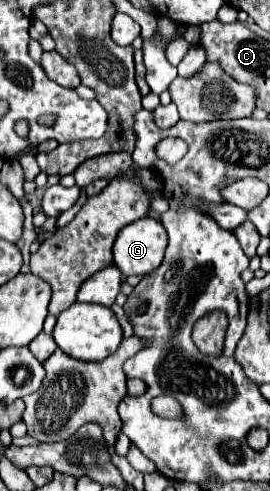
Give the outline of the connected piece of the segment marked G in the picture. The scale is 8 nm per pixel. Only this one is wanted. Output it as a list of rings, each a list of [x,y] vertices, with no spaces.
[[[144,216],[118,232],[114,264],[124,276],[146,276],[160,266],[168,236],[160,220]]]

